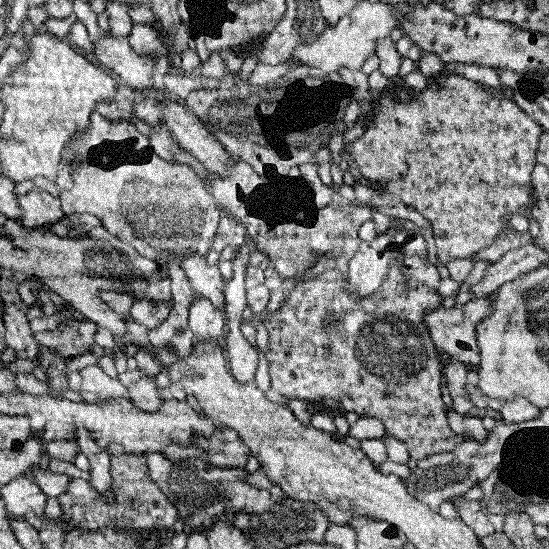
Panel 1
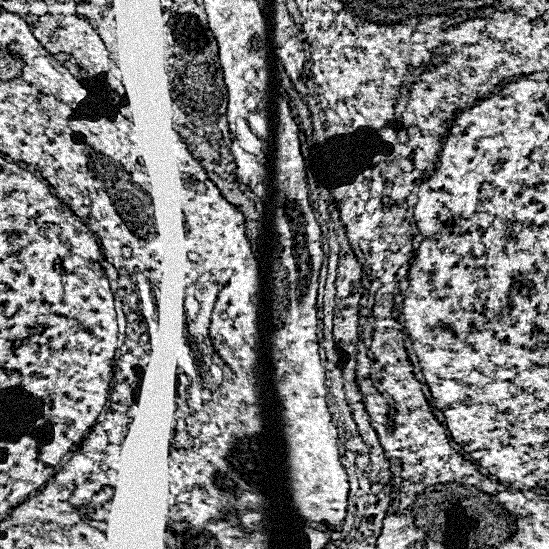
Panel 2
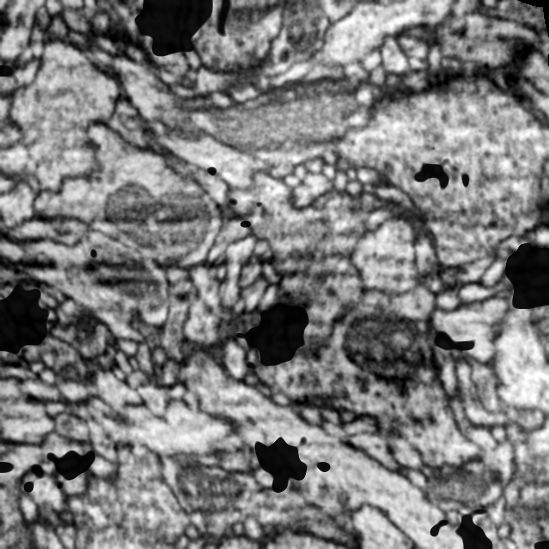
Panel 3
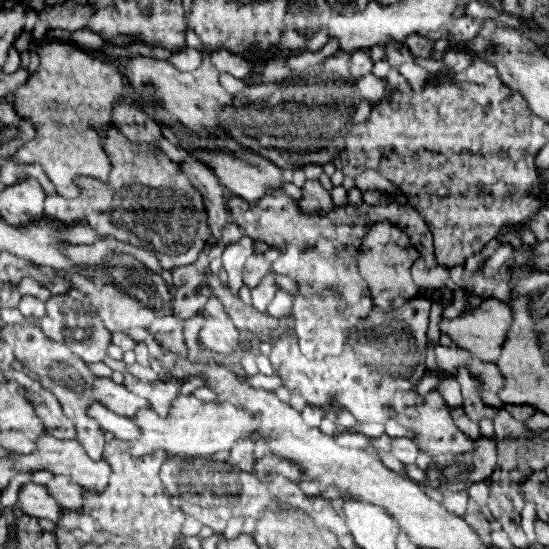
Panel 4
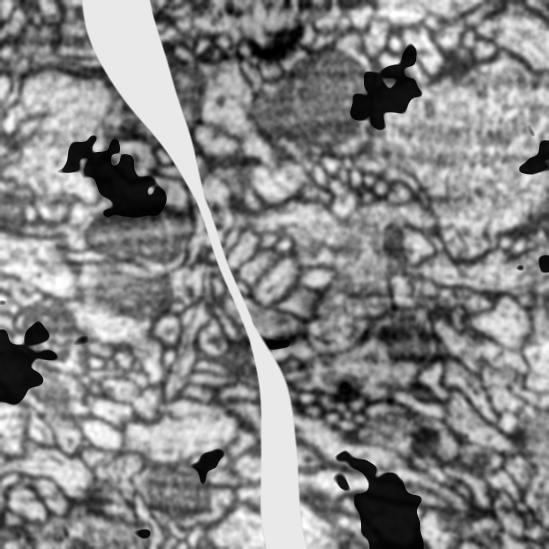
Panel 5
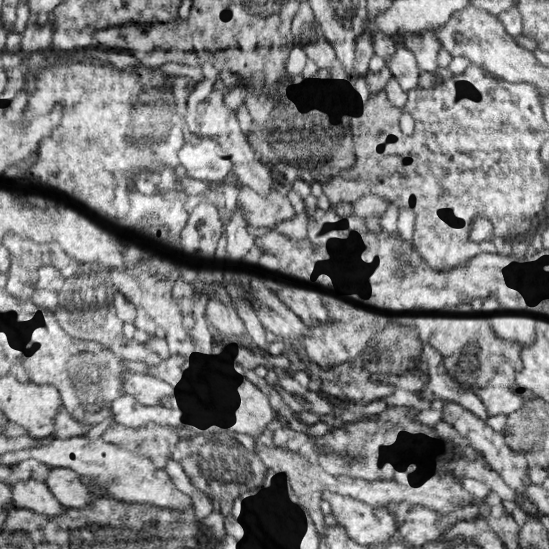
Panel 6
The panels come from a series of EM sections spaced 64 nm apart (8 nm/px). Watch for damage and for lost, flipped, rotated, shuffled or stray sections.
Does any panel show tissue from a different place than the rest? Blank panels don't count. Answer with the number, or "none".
2

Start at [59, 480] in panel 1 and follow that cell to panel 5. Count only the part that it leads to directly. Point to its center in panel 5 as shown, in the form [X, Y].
[51, 494]

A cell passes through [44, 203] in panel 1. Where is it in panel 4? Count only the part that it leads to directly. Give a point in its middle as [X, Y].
[23, 200]

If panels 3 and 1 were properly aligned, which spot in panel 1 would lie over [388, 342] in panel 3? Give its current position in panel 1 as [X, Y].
[393, 346]

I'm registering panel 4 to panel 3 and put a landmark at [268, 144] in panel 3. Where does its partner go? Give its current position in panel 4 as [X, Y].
[263, 140]

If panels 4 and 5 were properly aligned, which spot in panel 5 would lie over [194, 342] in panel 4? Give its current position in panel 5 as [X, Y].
[186, 342]

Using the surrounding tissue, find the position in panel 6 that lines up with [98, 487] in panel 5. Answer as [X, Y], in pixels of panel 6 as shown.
[120, 465]

